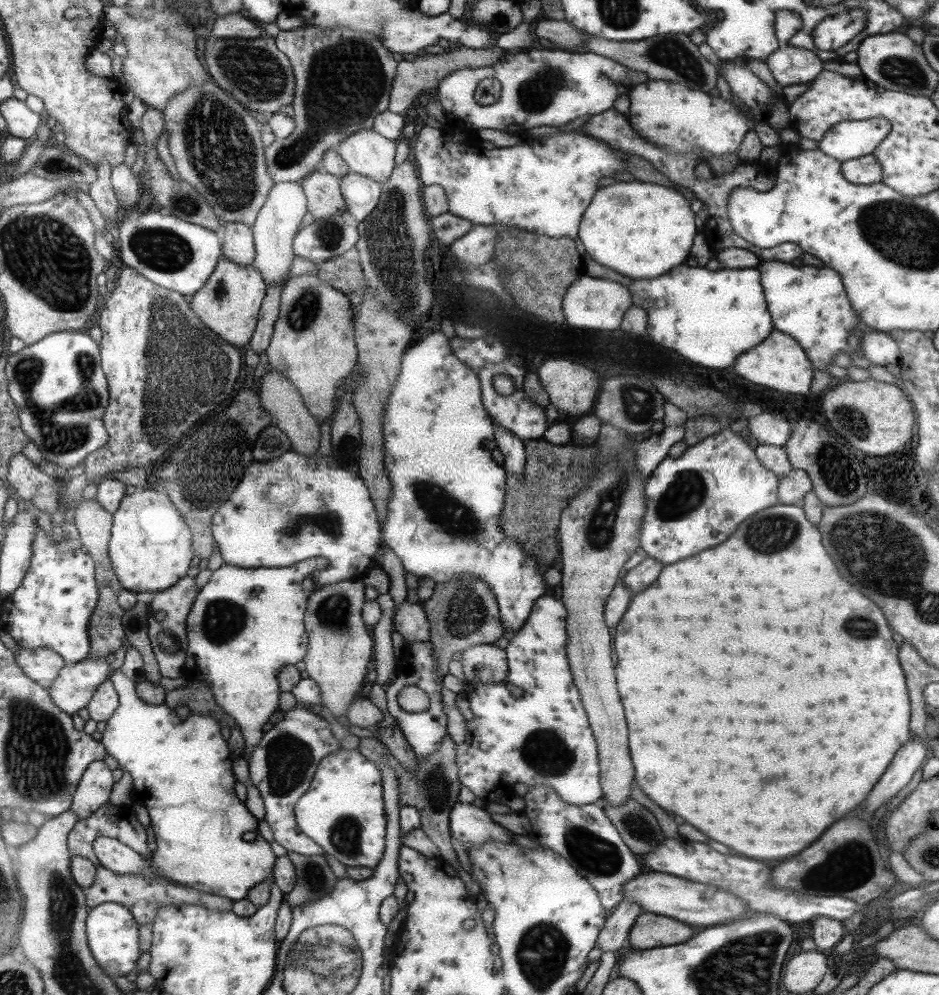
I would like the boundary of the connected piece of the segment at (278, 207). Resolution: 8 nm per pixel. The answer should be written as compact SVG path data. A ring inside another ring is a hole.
M278 183L270 189L269 198L257 214L257 220L252 225L254 248L256 256L252 265L262 273L266 286L276 285L288 277L294 259L293 240L298 232L302 218L306 216L307 198L303 187L297 183Z

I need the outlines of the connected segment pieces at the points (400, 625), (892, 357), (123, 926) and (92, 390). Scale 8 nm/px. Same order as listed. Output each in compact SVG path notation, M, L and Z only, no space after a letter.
M404 600L395 612L394 627L407 640L407 644L430 640L430 622L424 609L420 601L410 603Z
M878 331L865 334L860 338L858 346L859 350L862 350L862 355L872 365L886 367L889 364L899 364L900 352L890 335Z
M106 902L91 909L88 923L89 939L94 956L114 979L125 978L137 968L141 957L140 925L129 907L116 902Z
M81 331L58 332L38 345L24 348L9 358L7 367L10 393L21 409L26 434L40 448L45 459L55 462L63 471L76 468L97 450L110 442L105 416L112 400L109 376L106 375L101 344Z

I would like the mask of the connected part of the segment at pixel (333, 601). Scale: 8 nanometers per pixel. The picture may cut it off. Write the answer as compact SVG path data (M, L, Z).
M362 578L320 586L309 595L305 613L305 628L309 634L309 652L304 660L306 674L320 688L321 705L334 716L346 715L348 706L364 684L372 660L374 640L366 623L362 622L362 606L365 606Z

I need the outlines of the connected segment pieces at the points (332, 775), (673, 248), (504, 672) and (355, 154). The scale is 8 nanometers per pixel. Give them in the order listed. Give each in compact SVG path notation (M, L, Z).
M343 747L322 758L308 792L297 802L298 827L345 866L376 868L387 846L384 786L378 766L360 750Z
M620 182L598 190L590 210L586 210L586 218L582 220L582 230L579 237L586 252L598 264L616 270L630 278L656 278L670 268L682 264L690 254L692 240L696 236L694 226L694 212L690 202L672 188L658 186L658 184L642 184L642 182Z
M496 644L472 646L461 654L463 672L468 684L494 685L506 681L509 676L508 654Z
M372 128L342 140L336 150L352 173L362 174L381 185L396 166L396 141L383 138Z

